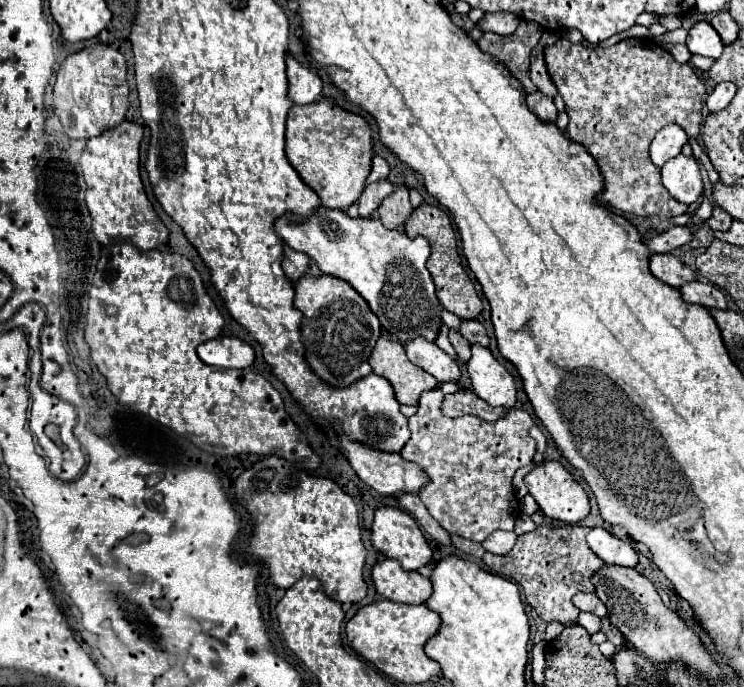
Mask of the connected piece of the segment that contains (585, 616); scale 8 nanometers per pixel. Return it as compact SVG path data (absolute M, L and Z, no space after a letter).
M581 613L581 615L579 615L579 625L585 627L587 633L591 635L591 633L597 633L597 631L599 631L601 621L599 621L599 617L593 615L593 613Z

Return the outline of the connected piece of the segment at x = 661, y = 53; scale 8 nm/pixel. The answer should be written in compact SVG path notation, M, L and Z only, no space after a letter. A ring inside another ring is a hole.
M559 39L555 45L545 47L545 63L555 87L559 89L559 95L565 101L565 111L569 115L567 137L589 151L603 175L603 193L597 195L597 199L617 211L639 217L683 215L687 205L675 197L669 197L669 191L665 185L661 185L661 169L649 159L649 145L655 133L669 123L677 123L687 131L689 137L697 137L705 85L695 71L689 65L679 65L669 51L649 39L625 39L613 47L599 49Z

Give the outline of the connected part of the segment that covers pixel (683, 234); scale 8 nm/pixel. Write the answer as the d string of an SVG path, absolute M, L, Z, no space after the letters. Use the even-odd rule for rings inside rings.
M671 227L669 231L653 237L647 247L651 253L671 253L675 247L681 247L685 243L689 243L693 237L689 227Z

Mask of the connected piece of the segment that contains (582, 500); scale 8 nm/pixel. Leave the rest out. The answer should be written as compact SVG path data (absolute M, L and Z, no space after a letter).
M541 461L539 465L535 465L533 471L525 475L525 485L529 493L535 497L535 501L539 503L541 511L551 519L557 519L563 523L579 523L589 515L589 499L585 489L575 481L575 477L559 461Z

